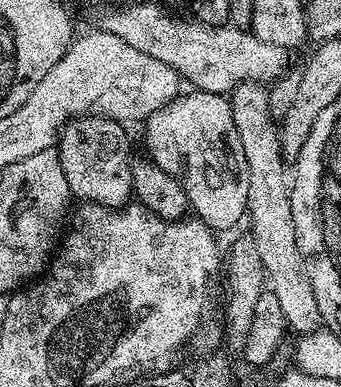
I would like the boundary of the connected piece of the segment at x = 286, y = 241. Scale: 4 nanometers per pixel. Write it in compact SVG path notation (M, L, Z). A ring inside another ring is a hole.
M243 83L234 86L232 92L229 94L228 100L232 107L232 123L236 123L236 135L240 135L240 147L244 147L244 163L248 163L248 199L246 200L246 213L248 214L248 221L250 217L250 225L252 236L256 243L256 251L260 251L260 263L262 270L266 273L266 285L268 291L272 295L276 295L277 301L280 303L280 311L284 311L284 319L287 326L292 330L295 329L295 334L301 335L303 333L311 333L313 329L319 328L320 318L318 315L318 308L316 307L316 295L314 294L314 287L312 284L312 273L308 268L308 262L303 257L300 247L296 243L296 227L294 226L294 203L291 194L288 192L288 173L286 177L287 162L282 156L282 148L280 147L280 139L278 138L279 126L276 124L275 116L270 112L270 95L267 86L262 83Z

